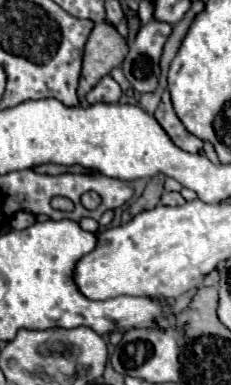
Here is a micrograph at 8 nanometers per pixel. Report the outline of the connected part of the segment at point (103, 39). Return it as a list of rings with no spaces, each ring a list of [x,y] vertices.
[[[108,20],[98,22],[94,26],[84,48],[84,64],[82,64],[80,86],[78,86],[80,102],[84,102],[86,92],[92,86],[96,86],[102,76],[110,74],[112,68],[124,62],[126,50],[128,50],[126,38],[122,38]]]

